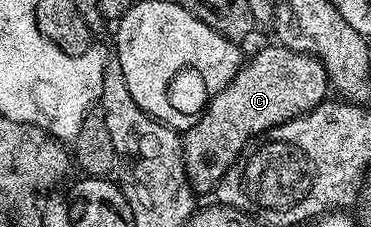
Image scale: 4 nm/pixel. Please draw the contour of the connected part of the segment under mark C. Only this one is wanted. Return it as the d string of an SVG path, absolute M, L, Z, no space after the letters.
M280 43L272 44L266 49L259 50L250 61L248 58L231 79L231 83L227 83L227 87L223 87L223 91L215 95L206 105L204 113L184 130L181 142L183 163L187 171L187 179L198 194L205 193L208 189L209 192L216 190L219 179L223 179L225 172L236 163L238 157L249 148L254 139L277 125L310 113L316 105L326 100L328 93L325 92L330 92L329 76L321 60L309 53L291 51Z

